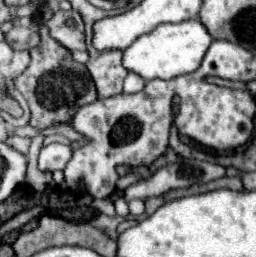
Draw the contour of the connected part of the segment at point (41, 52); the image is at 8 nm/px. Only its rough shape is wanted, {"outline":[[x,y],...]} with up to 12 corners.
{"outline":[[40,28],[16,88],[30,124],[68,122],[98,98],[86,66]]}

